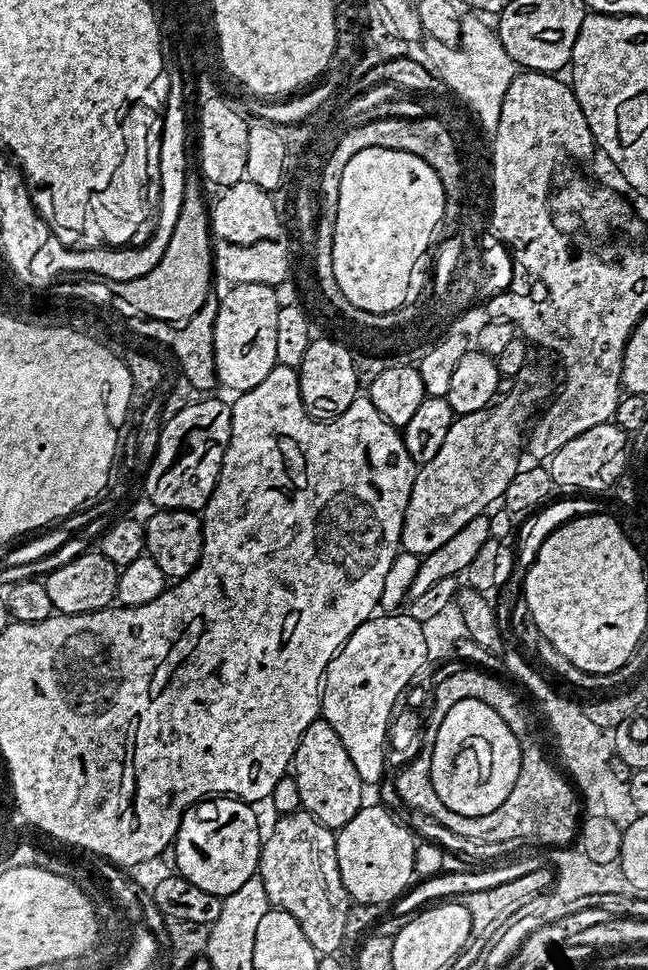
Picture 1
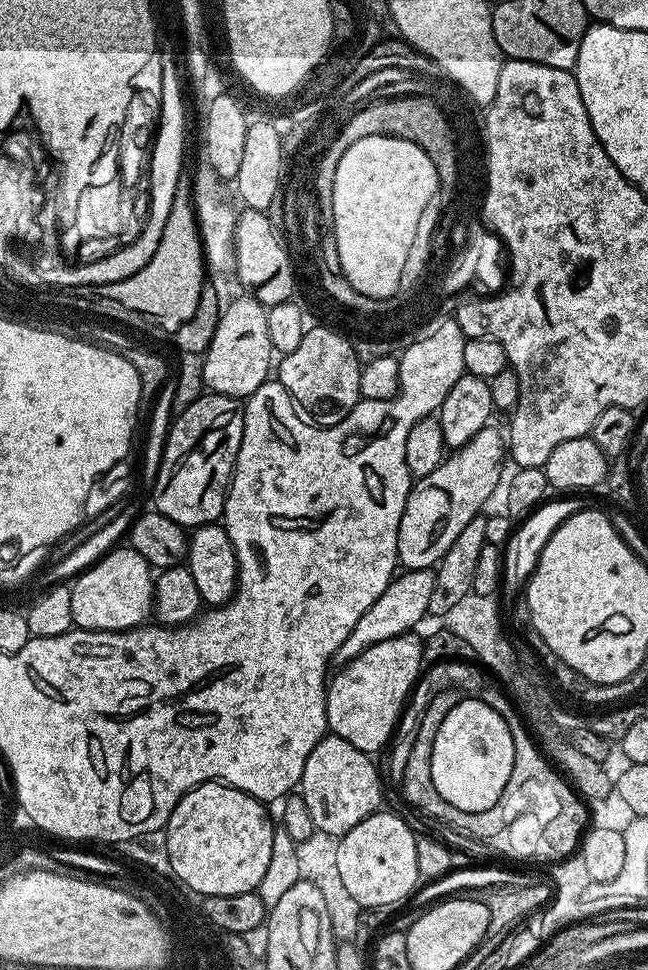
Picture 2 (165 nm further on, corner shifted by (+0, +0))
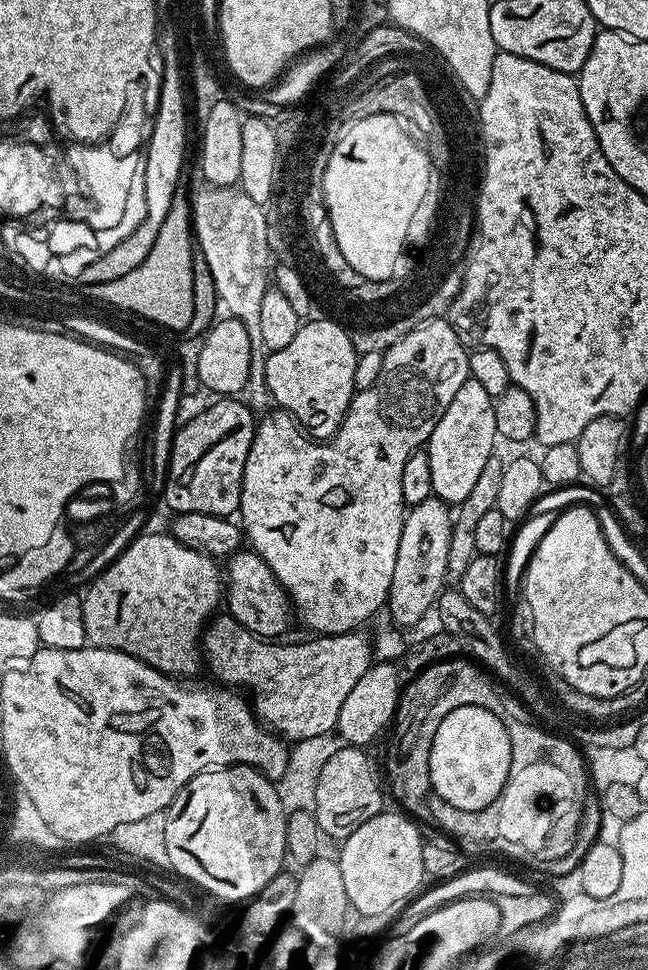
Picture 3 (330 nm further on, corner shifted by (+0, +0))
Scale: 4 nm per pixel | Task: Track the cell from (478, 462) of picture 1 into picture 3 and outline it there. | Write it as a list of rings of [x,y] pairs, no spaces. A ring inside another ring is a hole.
[[[429,498],[421,504],[411,505],[407,509],[402,538],[398,538],[398,558],[394,558],[394,578],[390,582],[387,606],[392,611],[392,621],[401,630],[412,628],[424,615],[433,611],[437,596],[446,584],[446,554],[450,550],[453,513],[449,505],[439,498]]]

